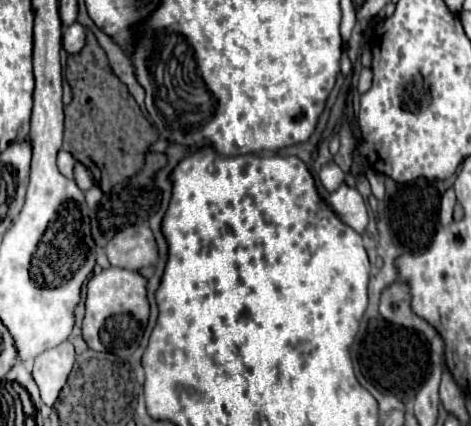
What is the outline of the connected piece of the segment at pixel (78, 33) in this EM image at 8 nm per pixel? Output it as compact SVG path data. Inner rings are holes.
M72 24L64 30L64 48L70 54L80 52L86 46L86 28L82 24Z

